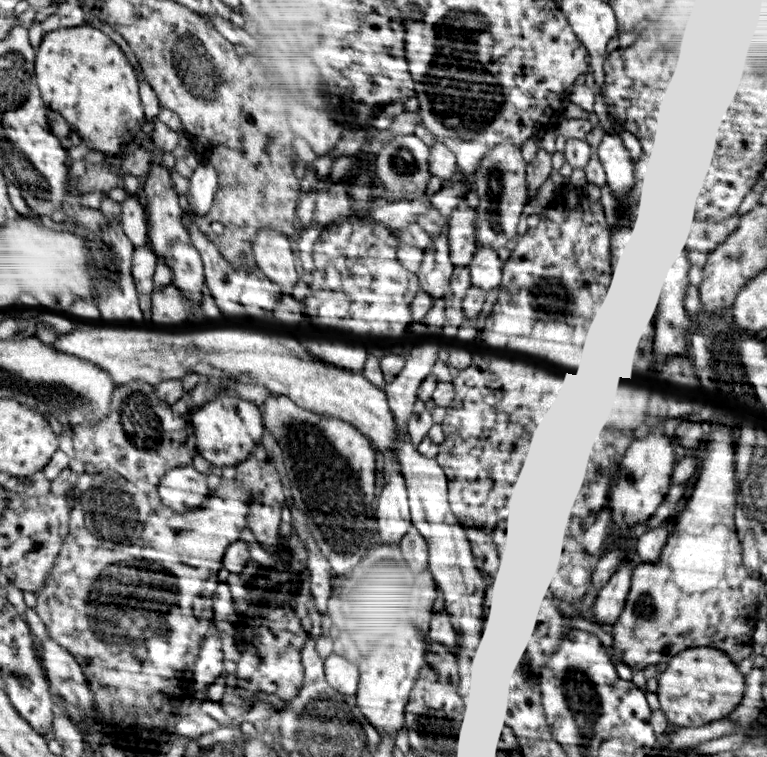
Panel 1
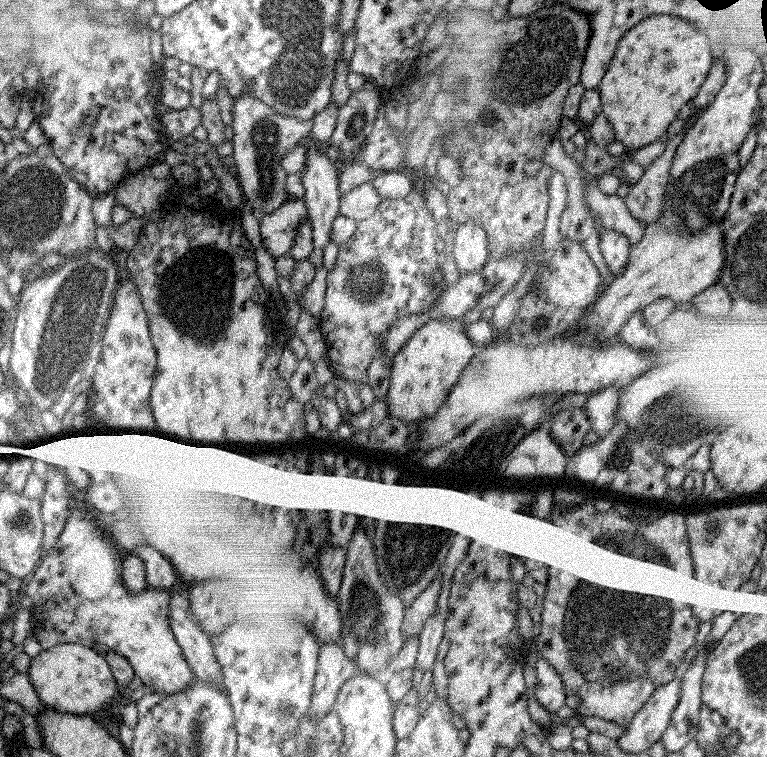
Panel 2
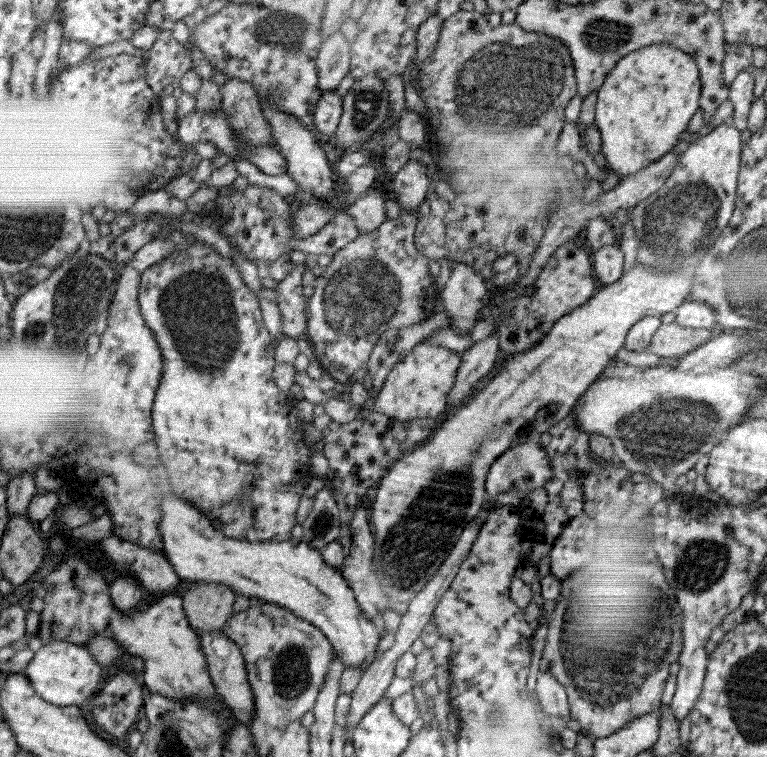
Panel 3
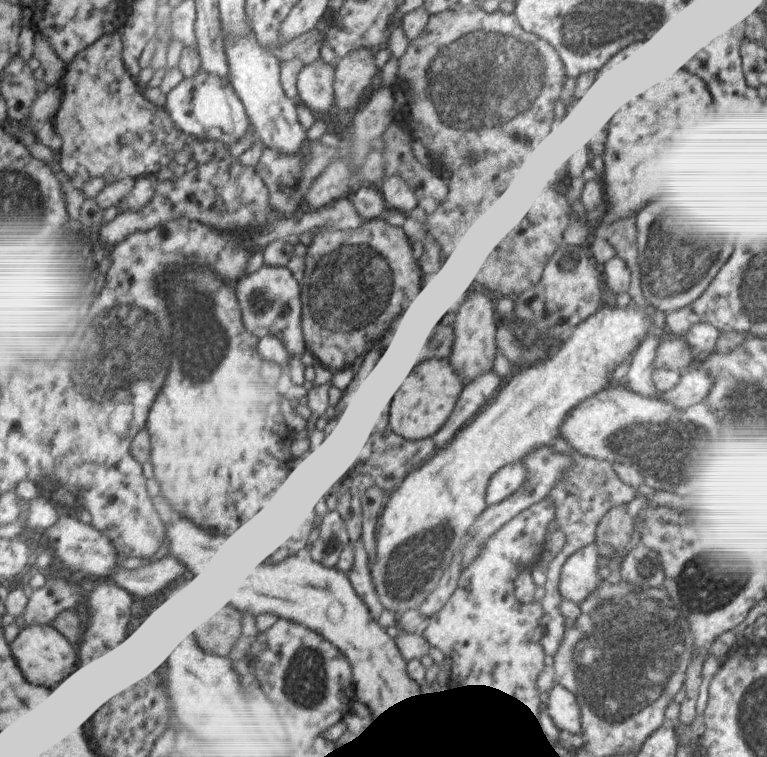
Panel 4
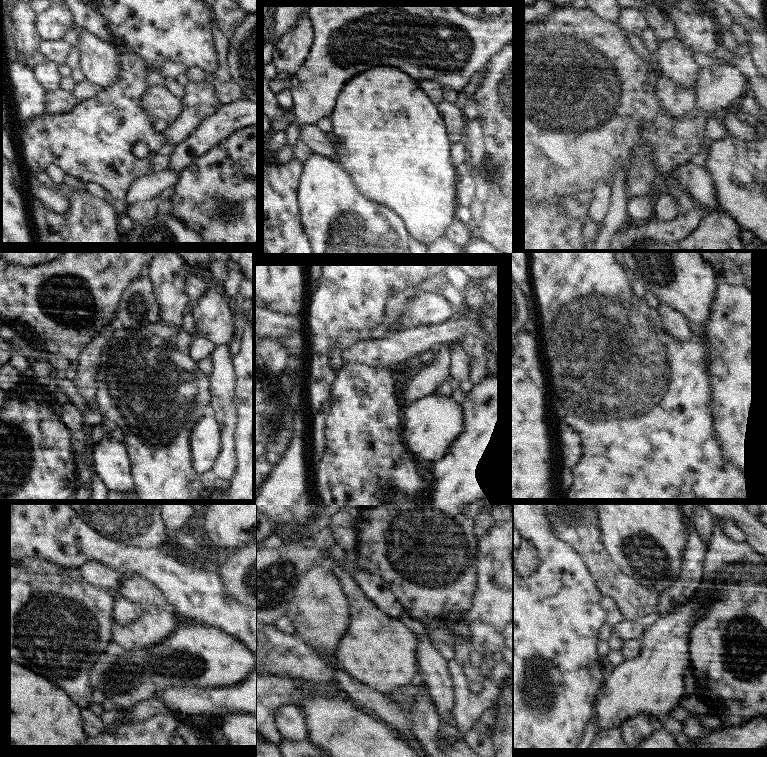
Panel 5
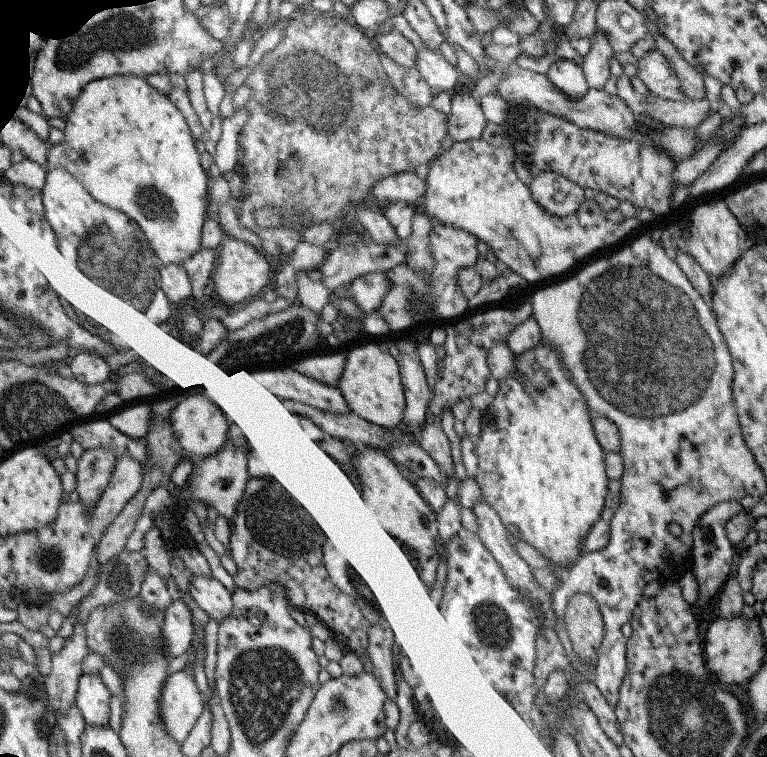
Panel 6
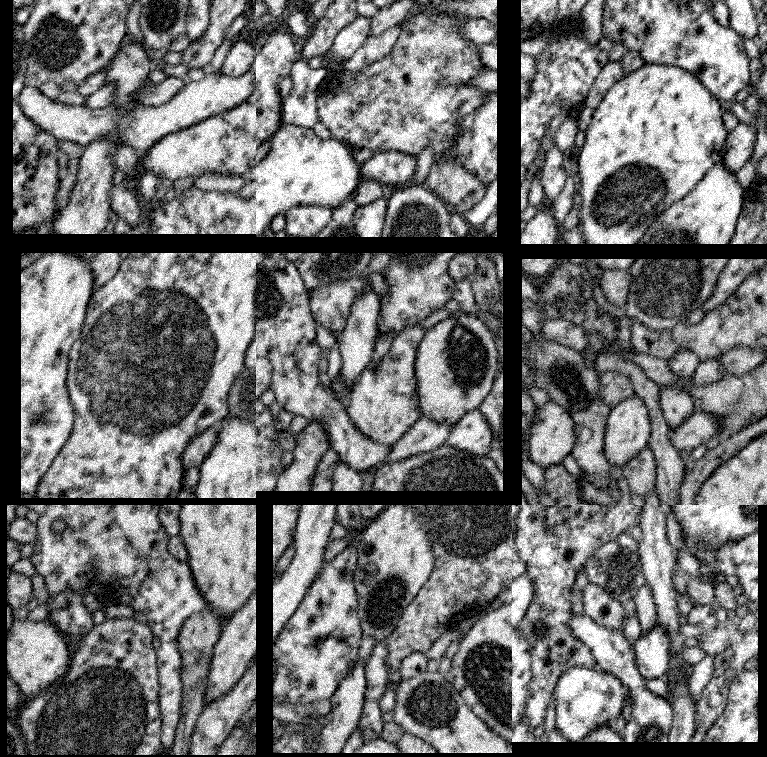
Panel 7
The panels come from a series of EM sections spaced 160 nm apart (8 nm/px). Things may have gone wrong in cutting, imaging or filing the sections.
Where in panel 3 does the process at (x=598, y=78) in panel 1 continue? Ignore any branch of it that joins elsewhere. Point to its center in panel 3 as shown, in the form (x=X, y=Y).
(x=180, y=4)

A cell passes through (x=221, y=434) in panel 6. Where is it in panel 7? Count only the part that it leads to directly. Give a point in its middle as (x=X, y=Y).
(x=550, y=441)

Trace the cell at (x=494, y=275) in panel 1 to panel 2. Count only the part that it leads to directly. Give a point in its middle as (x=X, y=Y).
(x=278, y=228)

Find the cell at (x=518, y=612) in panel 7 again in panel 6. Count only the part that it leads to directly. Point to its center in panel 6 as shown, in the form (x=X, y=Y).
(x=213, y=598)

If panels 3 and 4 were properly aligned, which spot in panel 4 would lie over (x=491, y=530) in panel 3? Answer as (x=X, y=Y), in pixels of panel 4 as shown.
(x=501, y=539)

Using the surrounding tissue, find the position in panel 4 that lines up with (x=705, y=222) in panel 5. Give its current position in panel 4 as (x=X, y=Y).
(x=335, y=218)

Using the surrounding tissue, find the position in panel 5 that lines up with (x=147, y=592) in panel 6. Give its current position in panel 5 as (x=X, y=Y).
(x=163, y=334)

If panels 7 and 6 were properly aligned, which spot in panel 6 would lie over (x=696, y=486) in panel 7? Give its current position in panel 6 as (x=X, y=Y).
(x=64, y=476)

